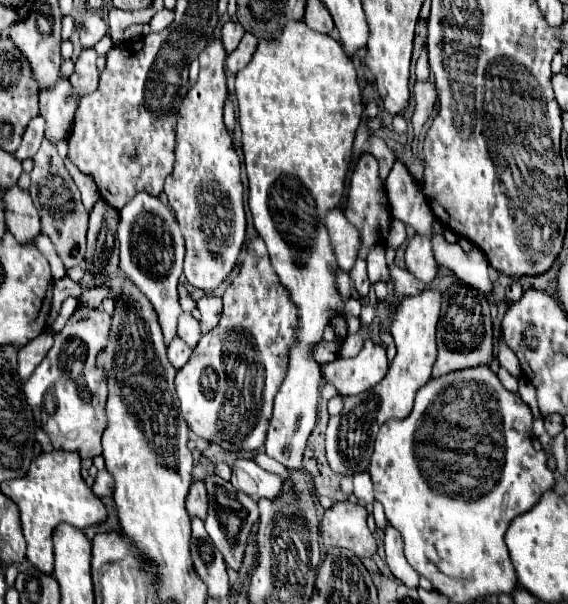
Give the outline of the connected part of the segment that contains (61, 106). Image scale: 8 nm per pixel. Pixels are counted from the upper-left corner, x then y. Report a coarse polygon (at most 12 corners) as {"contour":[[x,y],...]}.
{"contour":[[60,76],[40,90],[46,138],[70,136],[78,98]]}

